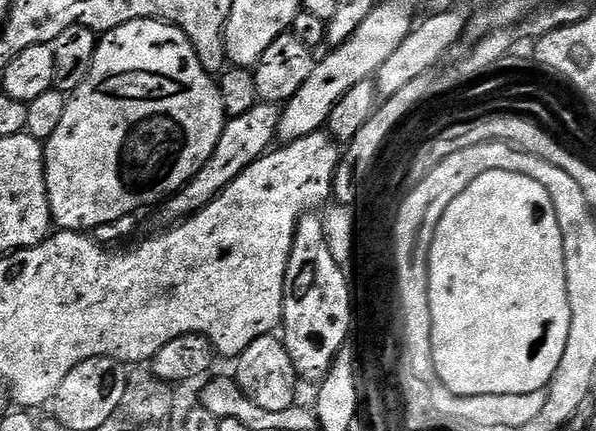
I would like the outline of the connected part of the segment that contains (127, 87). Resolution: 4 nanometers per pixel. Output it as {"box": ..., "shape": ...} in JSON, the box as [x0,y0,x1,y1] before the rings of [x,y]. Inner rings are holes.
{"box":[44,19,226,231],"shape":[[[139,19],[131,23],[123,23],[109,30],[108,33],[100,34],[91,75],[87,75],[87,79],[83,79],[83,83],[77,88],[76,94],[66,100],[59,128],[55,131],[55,135],[51,135],[49,141],[44,142],[45,178],[53,225],[61,231],[94,231],[93,229],[99,228],[100,225],[121,221],[124,217],[147,208],[148,205],[156,206],[172,197],[174,193],[181,192],[187,182],[207,163],[207,159],[211,159],[211,151],[215,151],[215,143],[219,143],[219,135],[223,135],[226,120],[220,84],[215,80],[214,74],[201,66],[201,60],[191,39],[187,39],[187,35],[177,25],[171,24],[170,21]]]}

